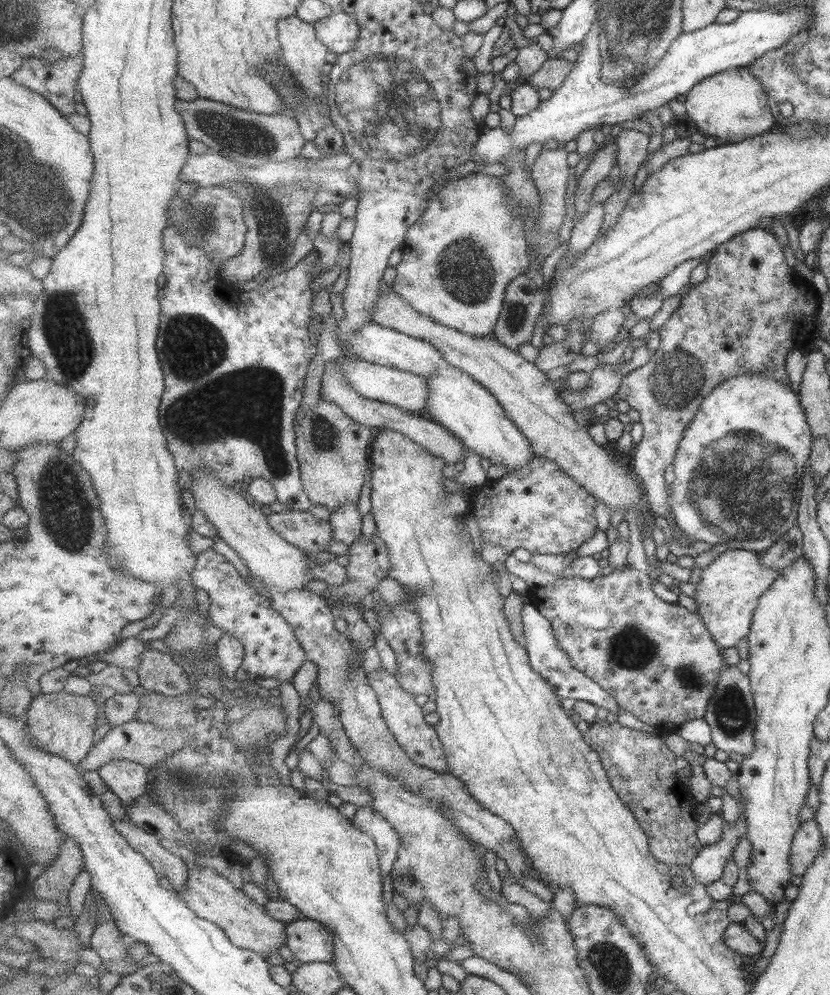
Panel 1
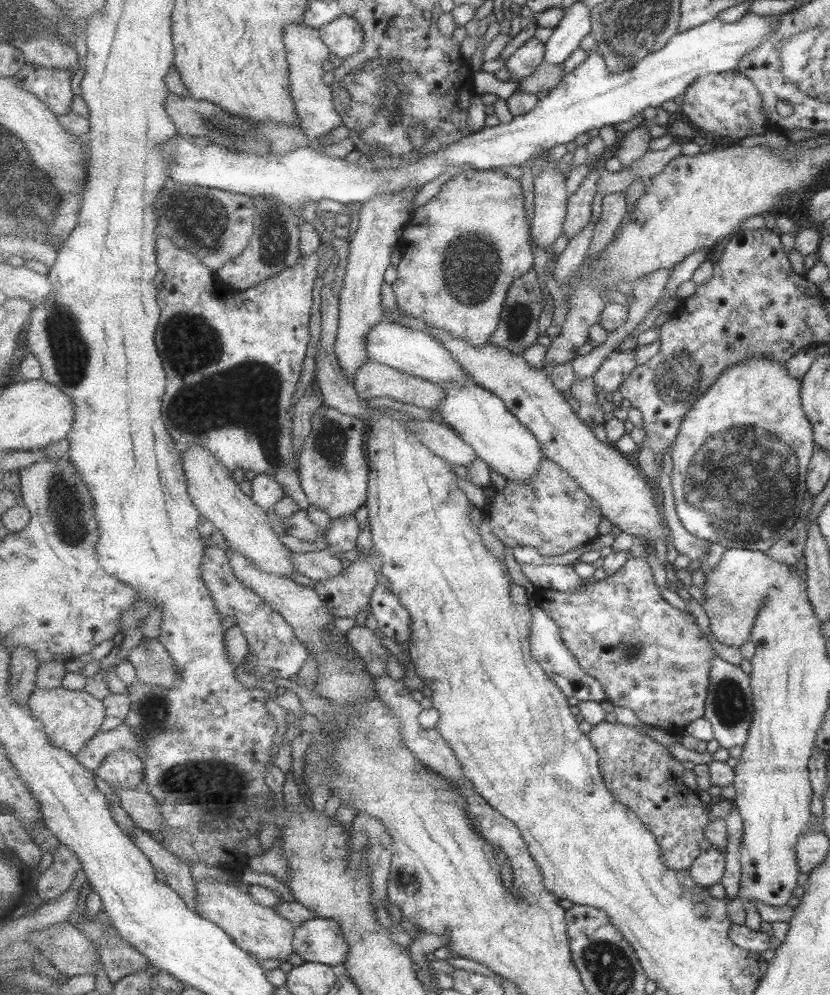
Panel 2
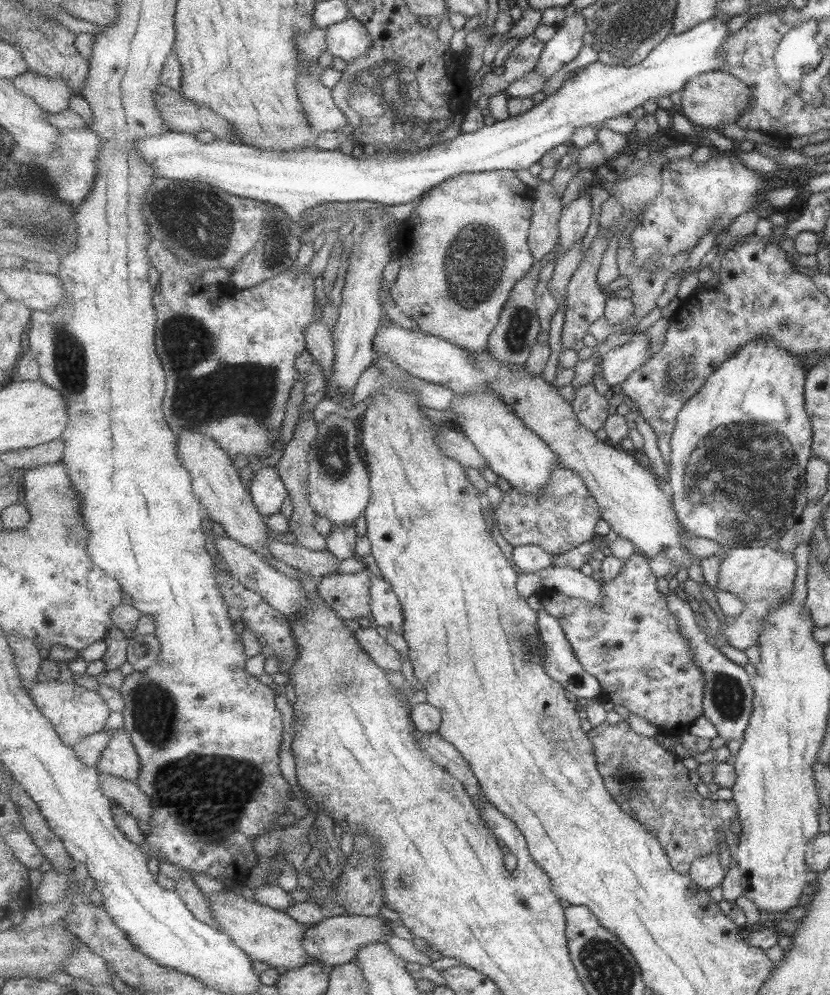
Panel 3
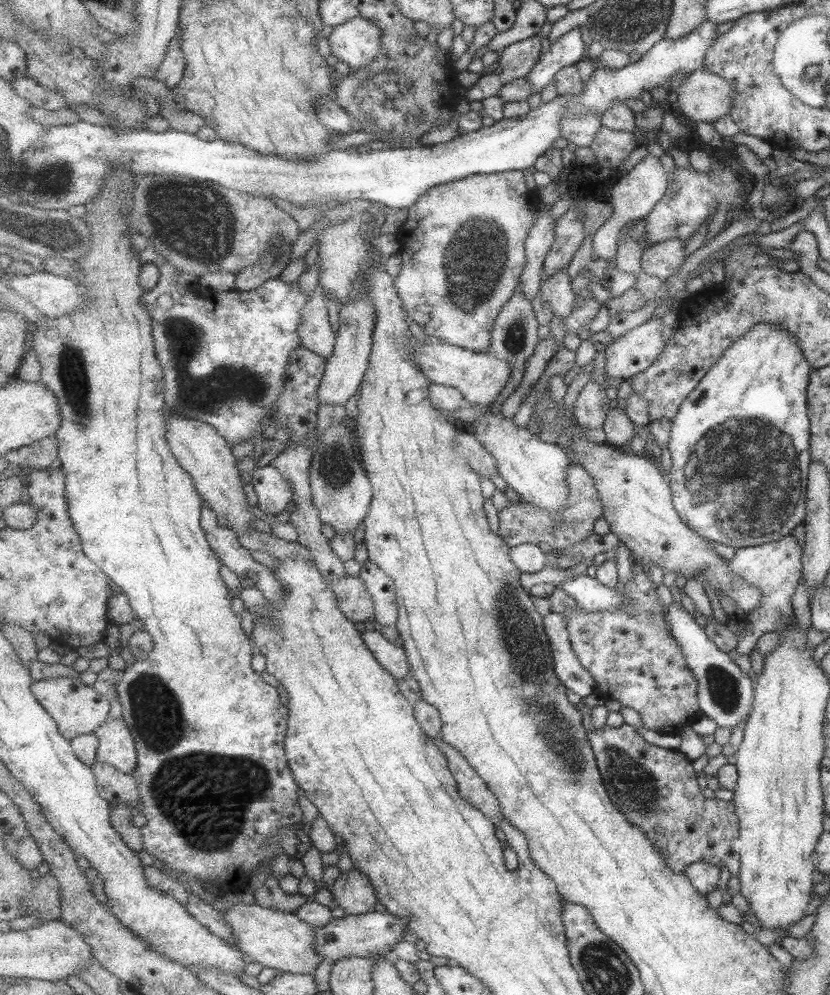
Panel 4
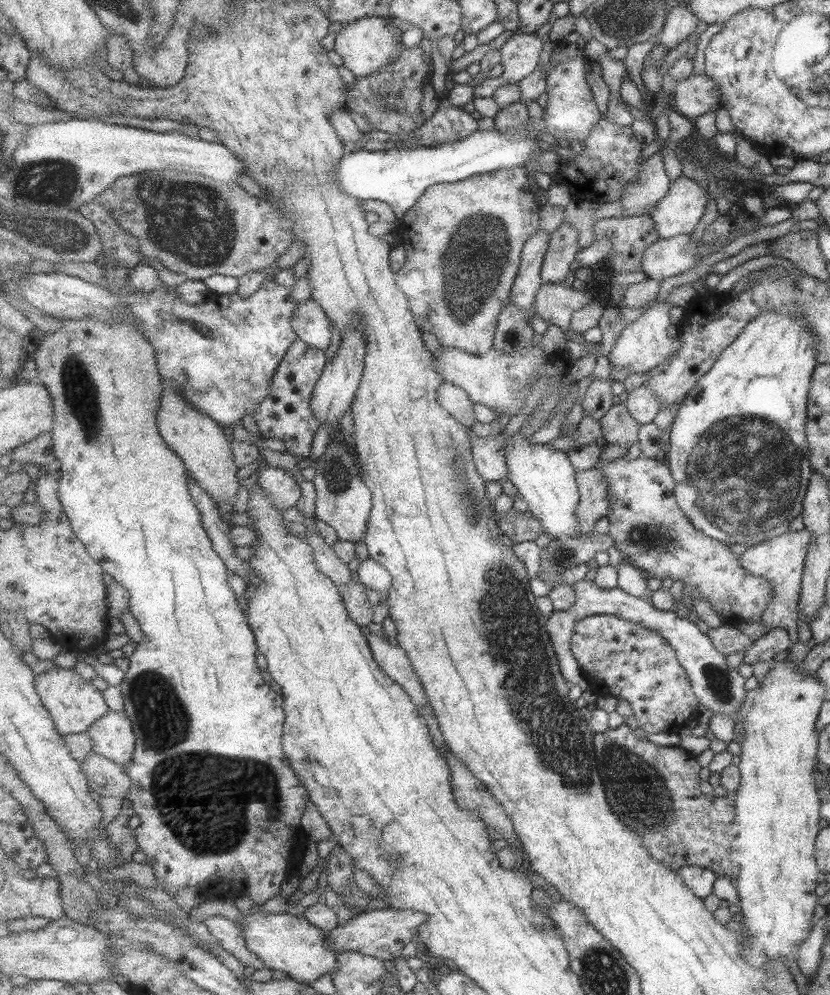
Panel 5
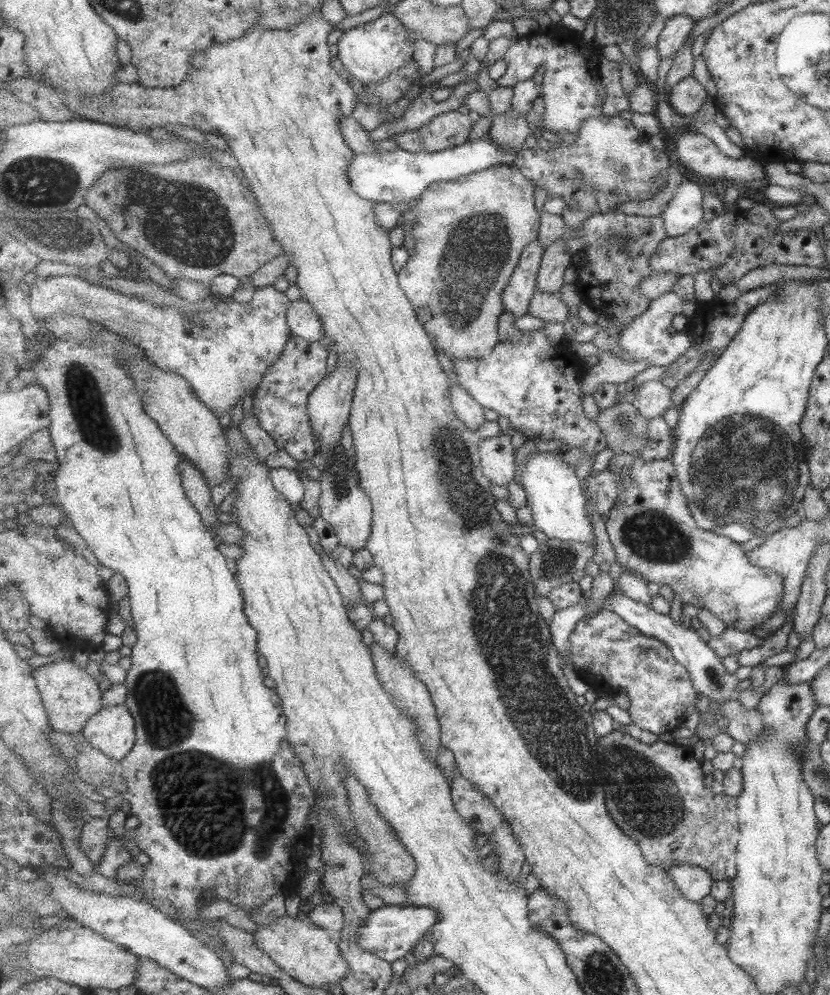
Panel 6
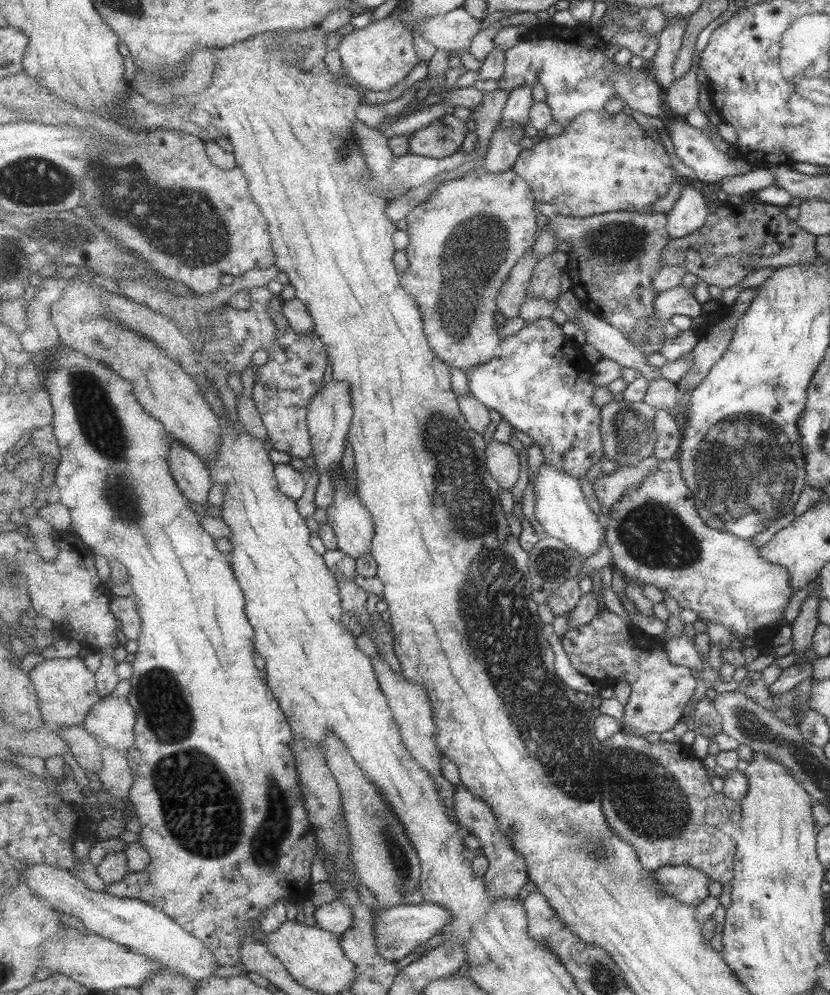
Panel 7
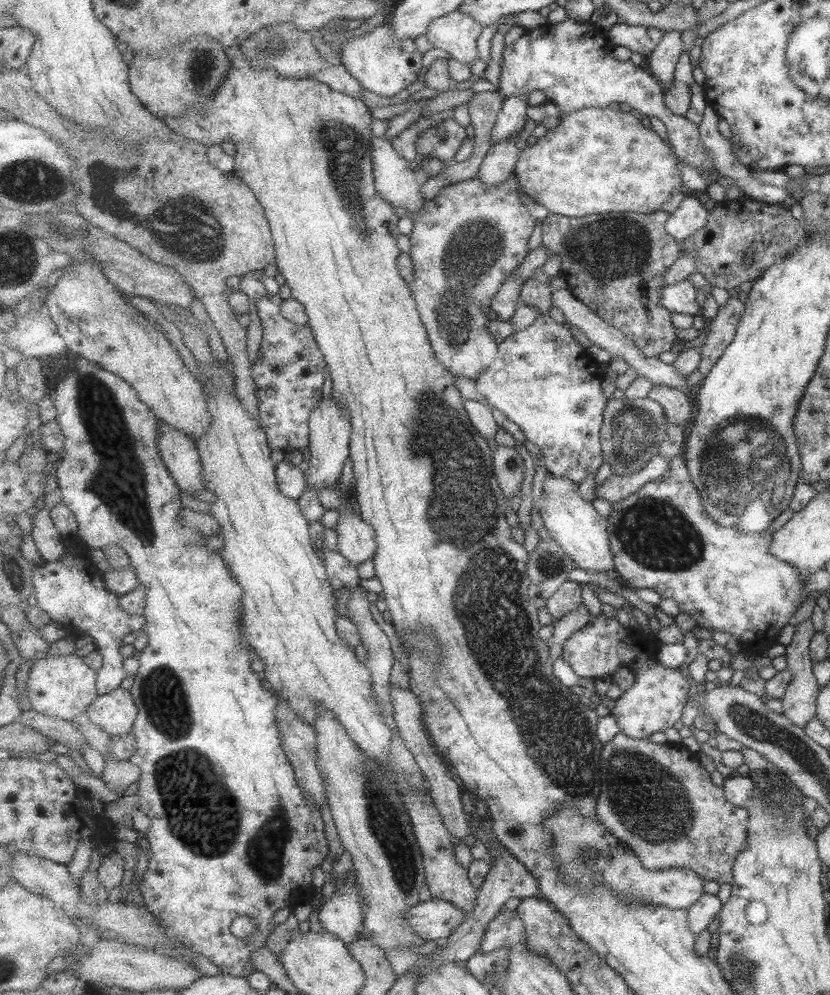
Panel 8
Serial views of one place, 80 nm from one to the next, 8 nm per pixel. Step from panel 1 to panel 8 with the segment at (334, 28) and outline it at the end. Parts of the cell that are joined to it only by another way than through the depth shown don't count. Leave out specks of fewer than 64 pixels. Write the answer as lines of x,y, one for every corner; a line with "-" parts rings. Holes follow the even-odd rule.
384,23
360,37
345,41
341,63
361,82
362,88
390,97
419,80
419,72
423,70
423,53
419,53
411,37
396,39
392,26

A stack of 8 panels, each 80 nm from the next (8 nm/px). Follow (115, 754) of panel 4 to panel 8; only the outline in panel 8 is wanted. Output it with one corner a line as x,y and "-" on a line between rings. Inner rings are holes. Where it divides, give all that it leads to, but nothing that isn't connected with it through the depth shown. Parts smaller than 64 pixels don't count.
119,687
110,694
99,696
87,713
91,722
100,726
110,737
121,738
134,729
138,712
132,692

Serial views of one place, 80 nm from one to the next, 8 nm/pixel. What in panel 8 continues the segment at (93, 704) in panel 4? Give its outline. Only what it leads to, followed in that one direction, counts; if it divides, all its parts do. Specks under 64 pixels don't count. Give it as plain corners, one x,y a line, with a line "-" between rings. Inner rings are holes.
74,654
51,655
34,661
26,681
30,706
37,712
74,722
88,712
91,704
99,698
97,671
85,664
85,660

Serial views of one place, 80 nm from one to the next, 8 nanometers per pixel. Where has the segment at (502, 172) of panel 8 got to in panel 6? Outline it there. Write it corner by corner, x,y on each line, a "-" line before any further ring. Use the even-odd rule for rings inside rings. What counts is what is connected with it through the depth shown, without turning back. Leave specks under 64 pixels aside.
513,109
498,114
492,120
489,137
498,142
506,151
517,151
525,148
525,140
532,134
525,115

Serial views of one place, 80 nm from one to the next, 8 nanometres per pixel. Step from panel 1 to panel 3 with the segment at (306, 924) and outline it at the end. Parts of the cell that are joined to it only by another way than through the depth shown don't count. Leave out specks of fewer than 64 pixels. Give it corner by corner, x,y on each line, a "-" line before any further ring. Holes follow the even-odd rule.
342,914
335,917
327,915
321,924
310,926
305,930
302,947
307,951
309,957
325,963
330,968
342,966
355,961
360,948
364,947
365,944
373,944
373,942
389,943
393,933
389,930
387,922
389,921
385,918
382,920
378,917
351,914

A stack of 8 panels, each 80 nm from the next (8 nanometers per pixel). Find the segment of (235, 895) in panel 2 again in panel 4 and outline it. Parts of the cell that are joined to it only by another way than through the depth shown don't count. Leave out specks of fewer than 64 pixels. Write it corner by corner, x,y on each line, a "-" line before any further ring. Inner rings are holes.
235,904
225,913
225,921
233,927
235,941
248,959
263,967
275,968
281,973
314,974
325,957
316,951
317,930
297,917
295,912
263,908
257,904

